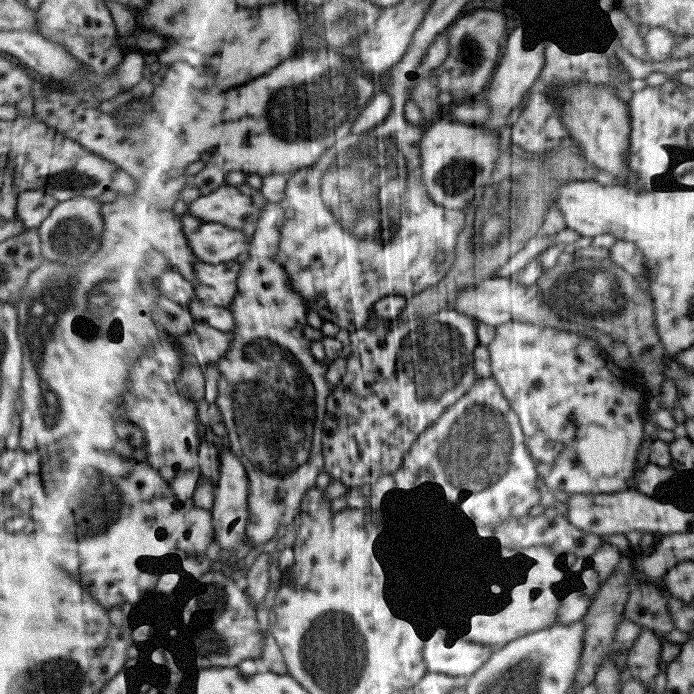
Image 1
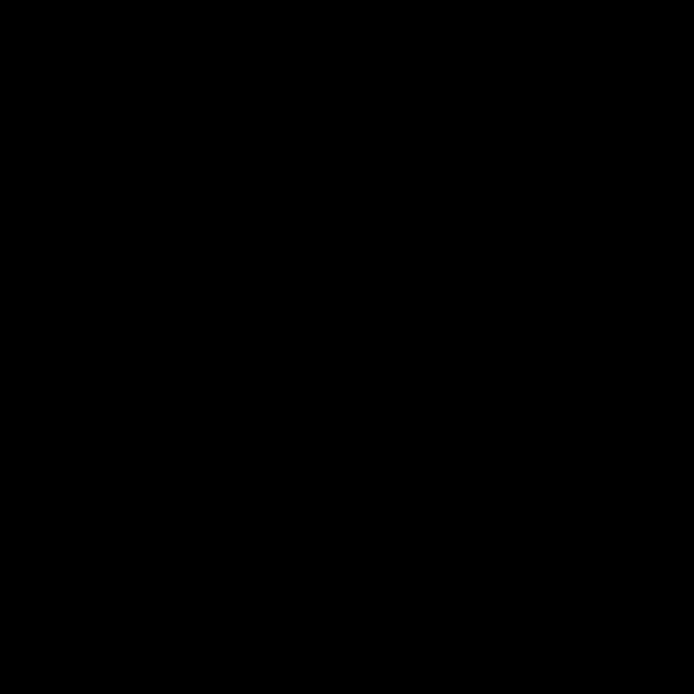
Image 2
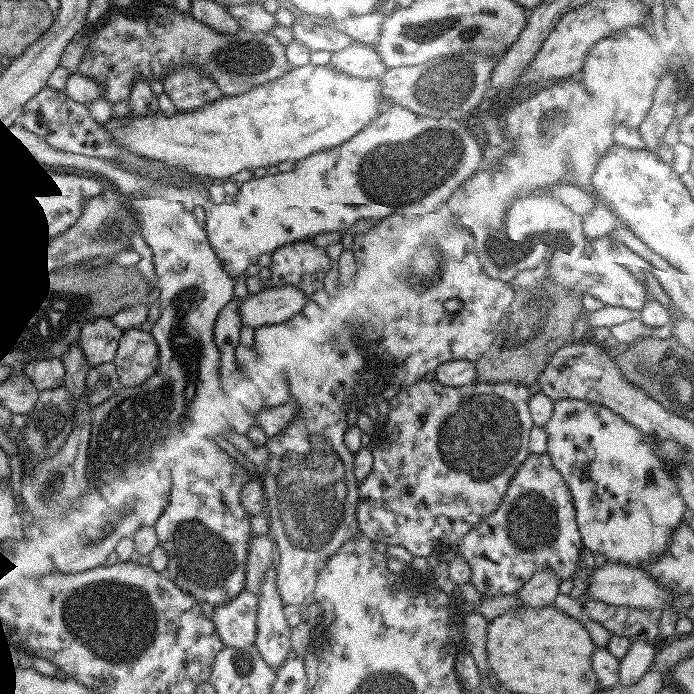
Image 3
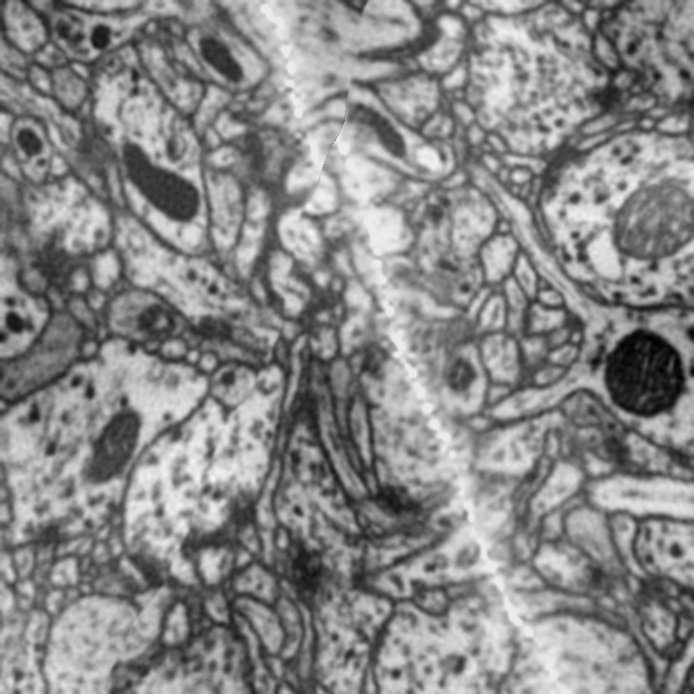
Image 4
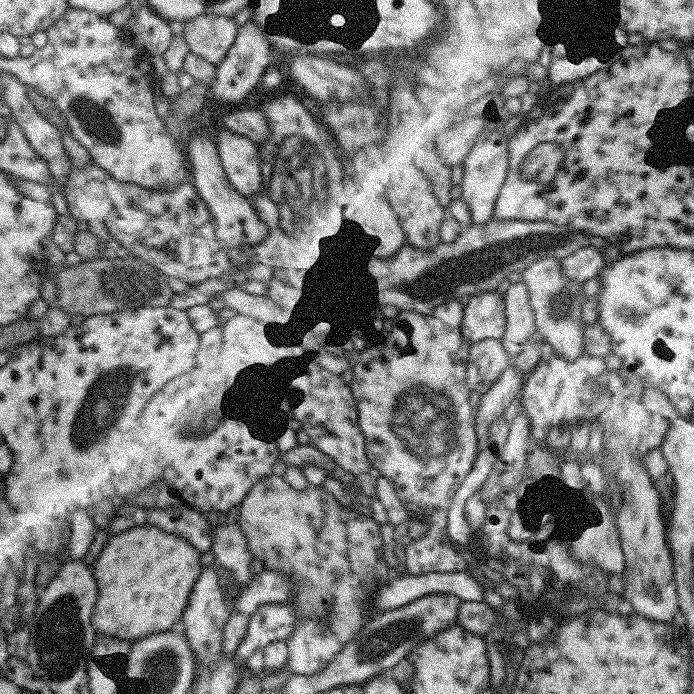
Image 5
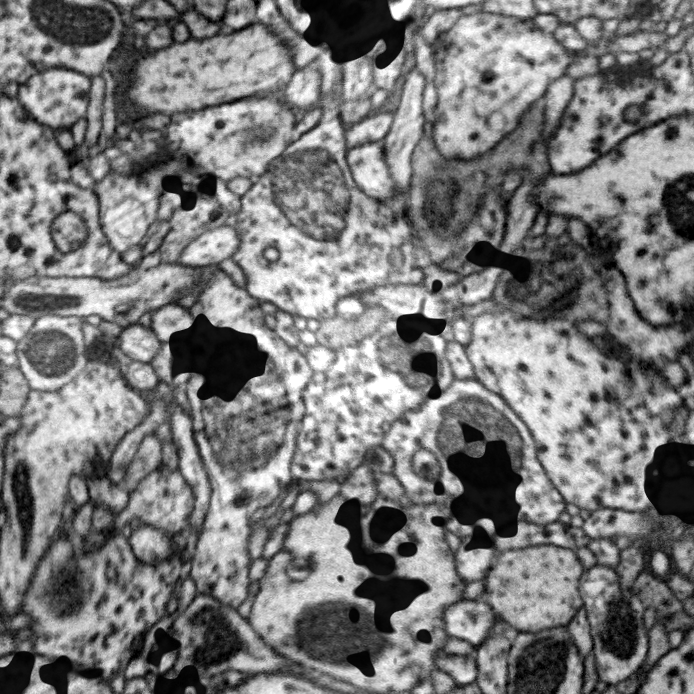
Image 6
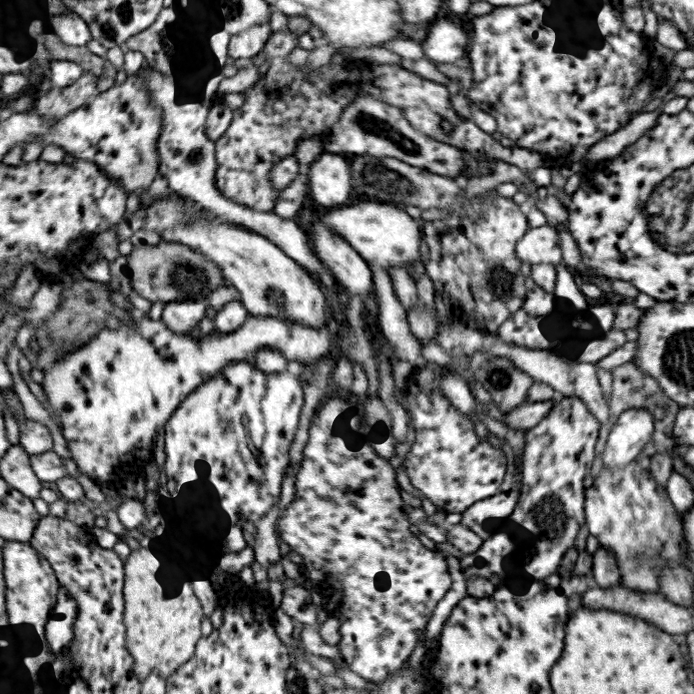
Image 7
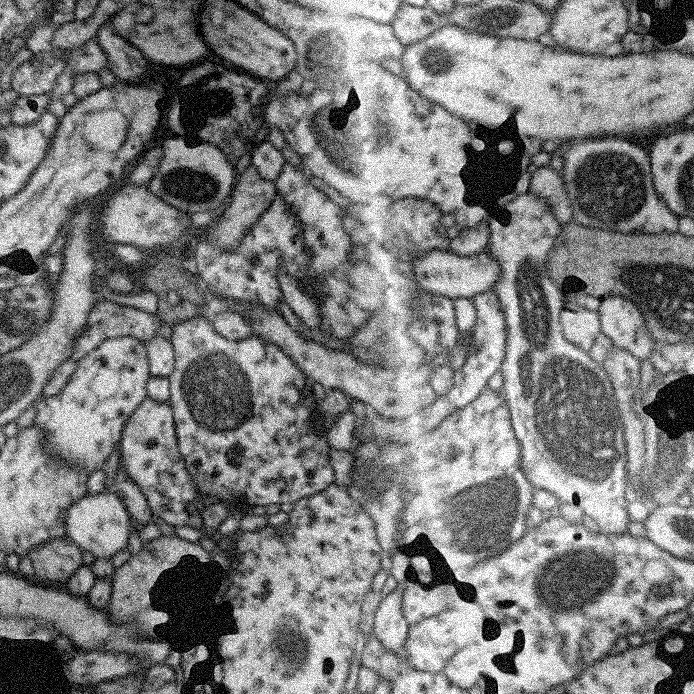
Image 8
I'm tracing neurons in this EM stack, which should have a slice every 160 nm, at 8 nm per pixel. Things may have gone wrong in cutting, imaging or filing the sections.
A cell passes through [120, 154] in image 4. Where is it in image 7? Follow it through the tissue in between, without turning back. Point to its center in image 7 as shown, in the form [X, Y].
[187, 156]

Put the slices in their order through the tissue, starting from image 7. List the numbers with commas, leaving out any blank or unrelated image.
7, 4, 5, 6, 1, 3, 8

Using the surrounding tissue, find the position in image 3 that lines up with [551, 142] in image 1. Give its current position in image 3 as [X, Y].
[618, 227]

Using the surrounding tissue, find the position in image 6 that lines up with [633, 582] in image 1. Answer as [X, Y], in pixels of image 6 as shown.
[636, 583]

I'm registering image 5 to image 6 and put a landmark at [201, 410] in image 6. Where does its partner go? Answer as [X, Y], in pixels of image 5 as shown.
[462, 422]

